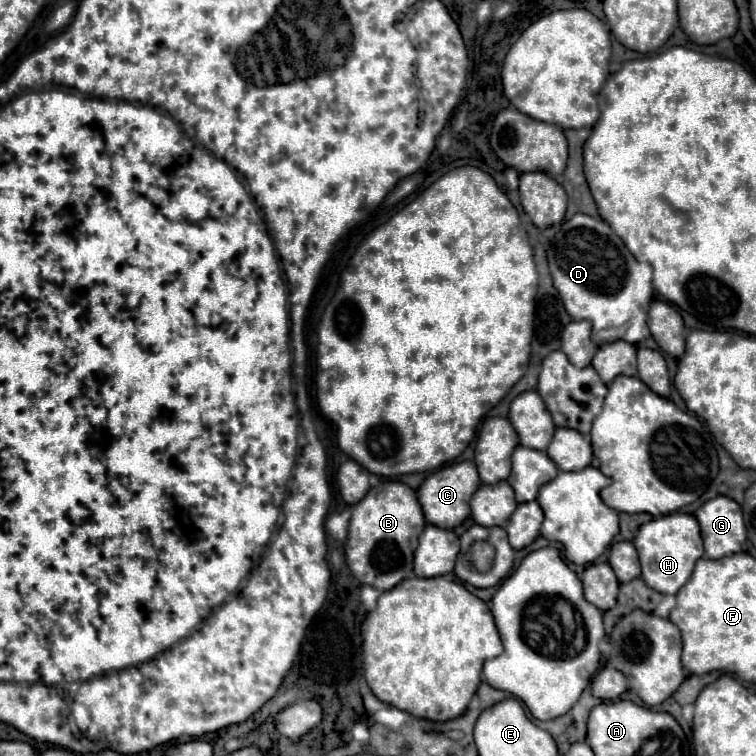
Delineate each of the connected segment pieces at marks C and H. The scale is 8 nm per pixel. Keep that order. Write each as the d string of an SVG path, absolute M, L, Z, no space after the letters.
M471 461L451 463L431 473L417 491L427 523L433 523L435 527L441 527L441 529L455 529L457 525L461 525L469 517L469 499L479 485L481 481L477 475L477 467Z
M671 513L661 519L651 519L649 523L641 525L641 531L637 531L633 543L639 553L643 581L651 589L669 595L675 595L687 583L697 559L701 559L703 555L699 523L695 515L689 513Z

